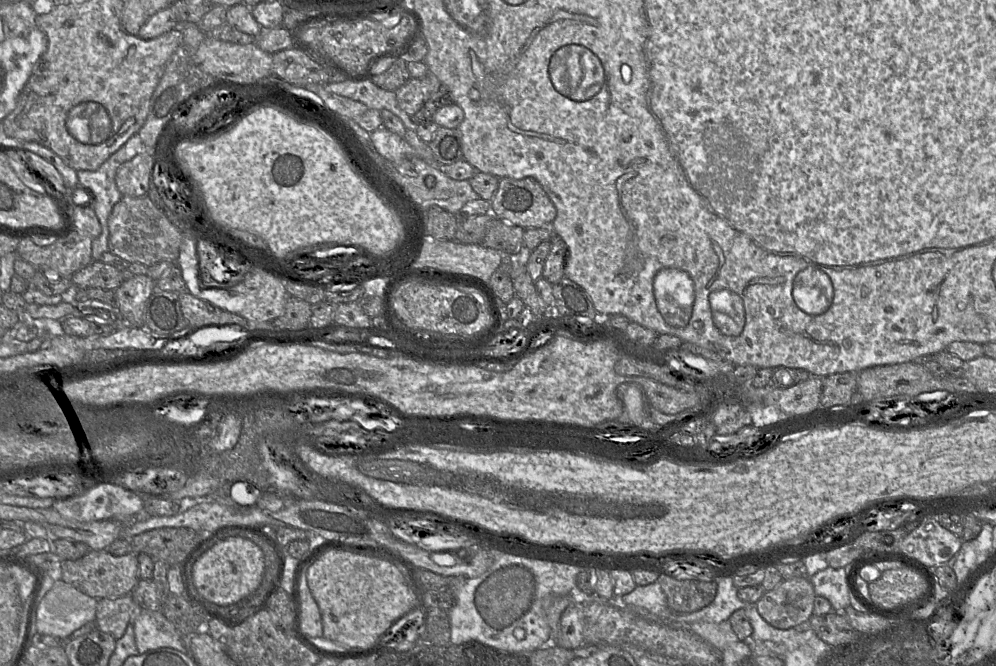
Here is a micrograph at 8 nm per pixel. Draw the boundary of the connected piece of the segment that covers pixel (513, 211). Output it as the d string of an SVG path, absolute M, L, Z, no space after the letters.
M500 178L490 201L490 213L523 229L550 227L556 208L542 186L533 178Z

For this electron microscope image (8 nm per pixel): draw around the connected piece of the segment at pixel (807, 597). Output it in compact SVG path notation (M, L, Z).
M808 577L783 580L756 602L760 616L772 627L787 630L807 621L813 614L815 592Z

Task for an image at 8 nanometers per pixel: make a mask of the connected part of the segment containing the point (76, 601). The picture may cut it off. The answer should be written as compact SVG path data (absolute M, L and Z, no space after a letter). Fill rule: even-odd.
M57 579L36 609L36 631L60 640L96 620L98 600Z

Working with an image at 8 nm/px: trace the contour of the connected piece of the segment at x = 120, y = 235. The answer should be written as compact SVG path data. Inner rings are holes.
M147 195L142 197L123 196L114 205L108 217L108 229L109 252L129 263L141 263L147 267L160 261L176 262L183 240L183 233L168 220L165 214L152 203Z

